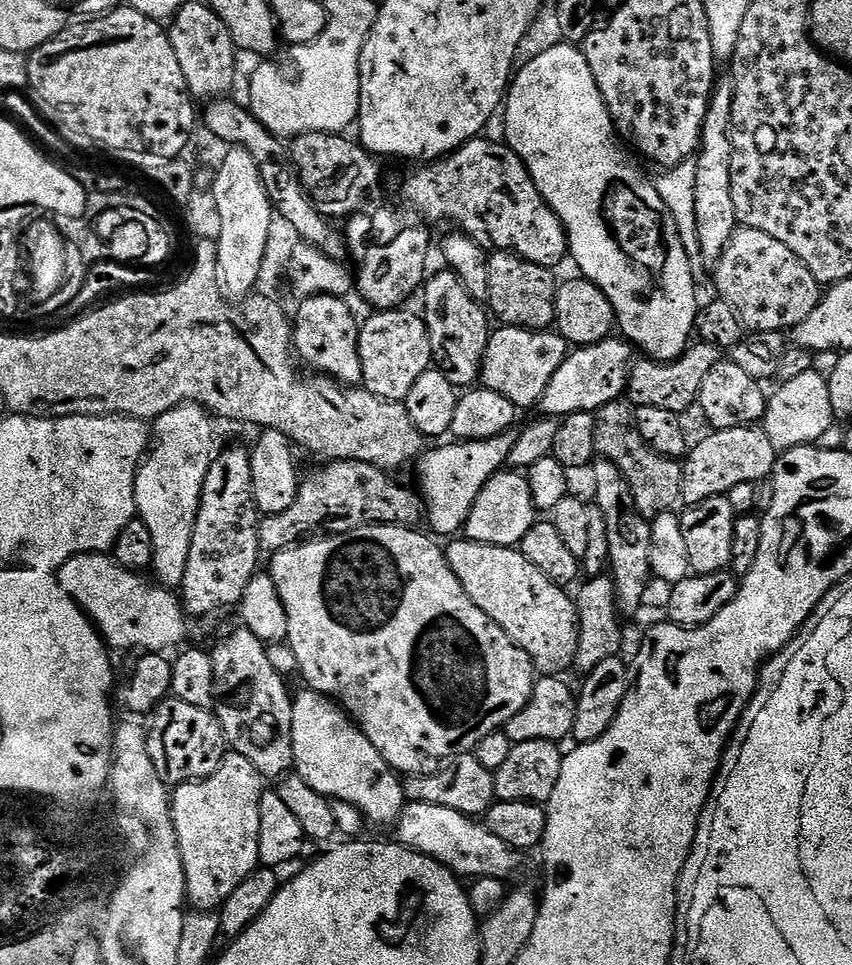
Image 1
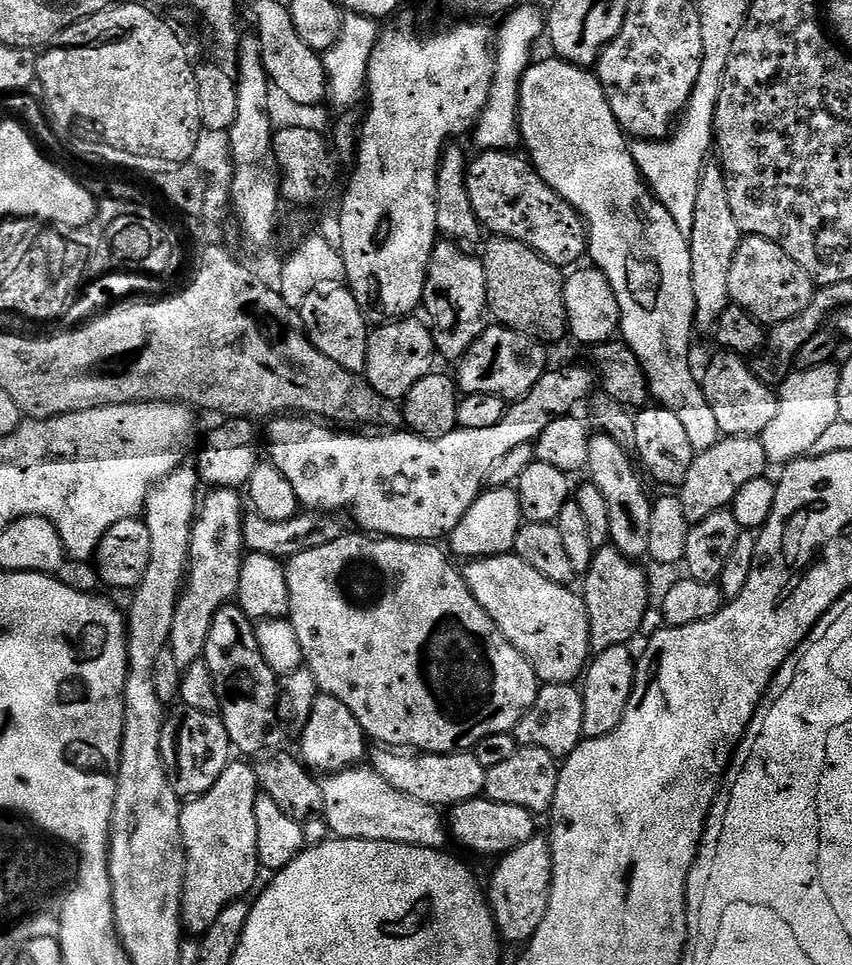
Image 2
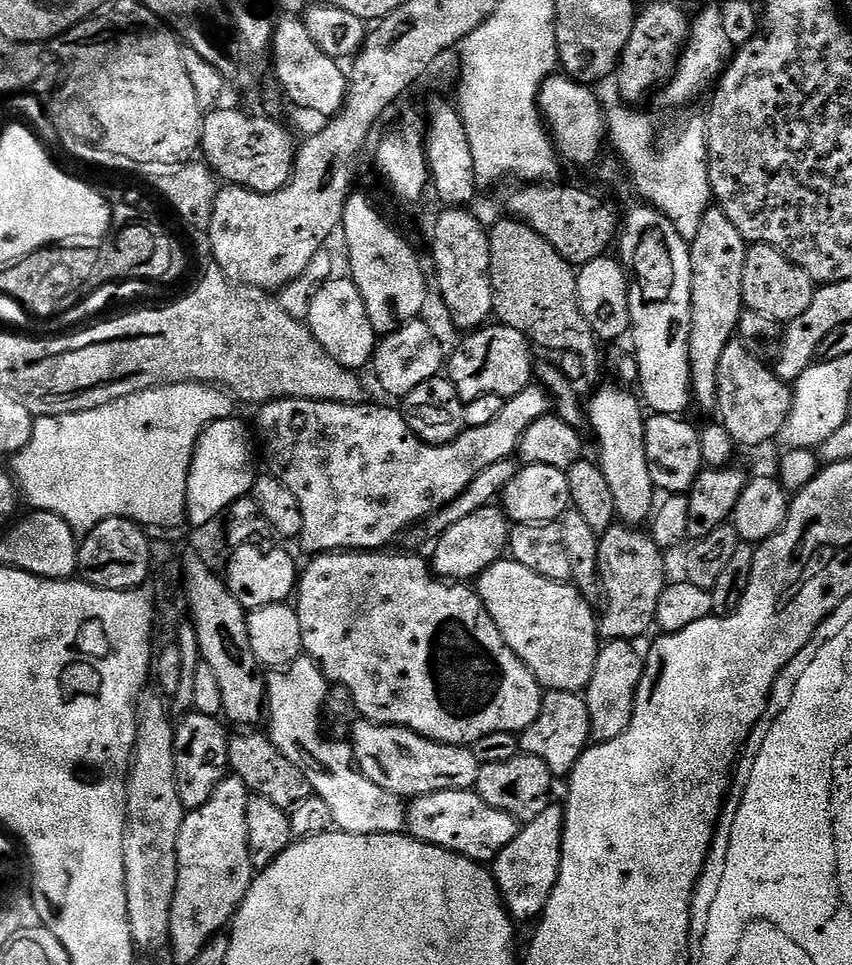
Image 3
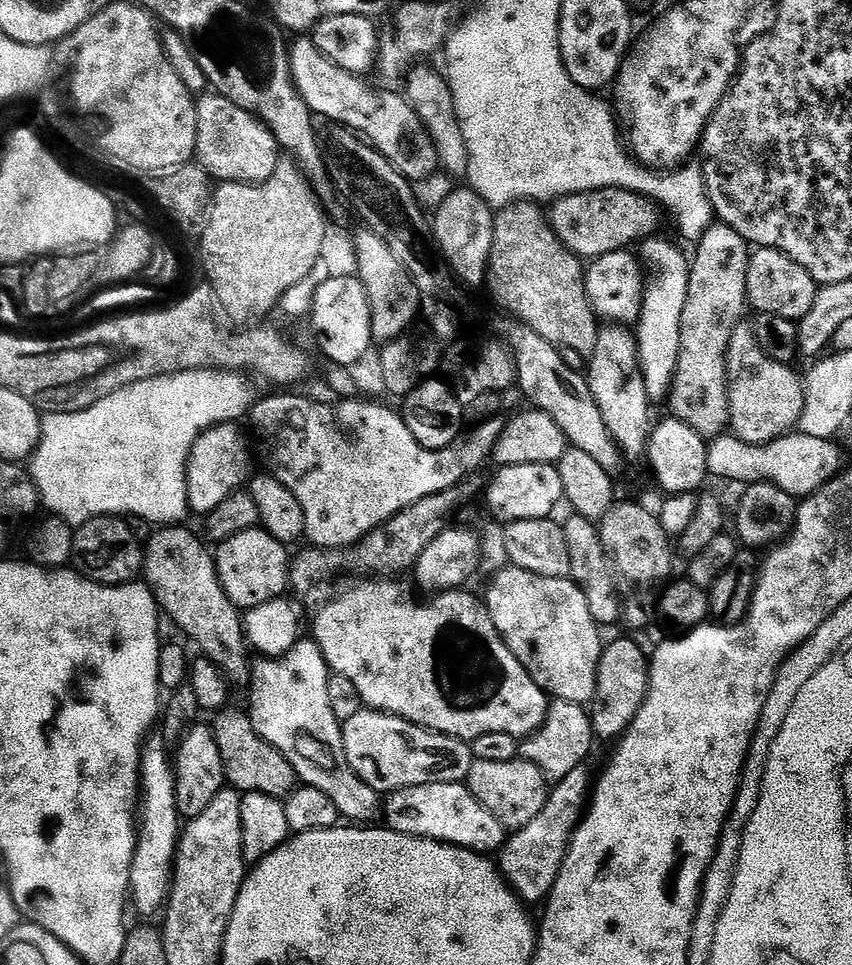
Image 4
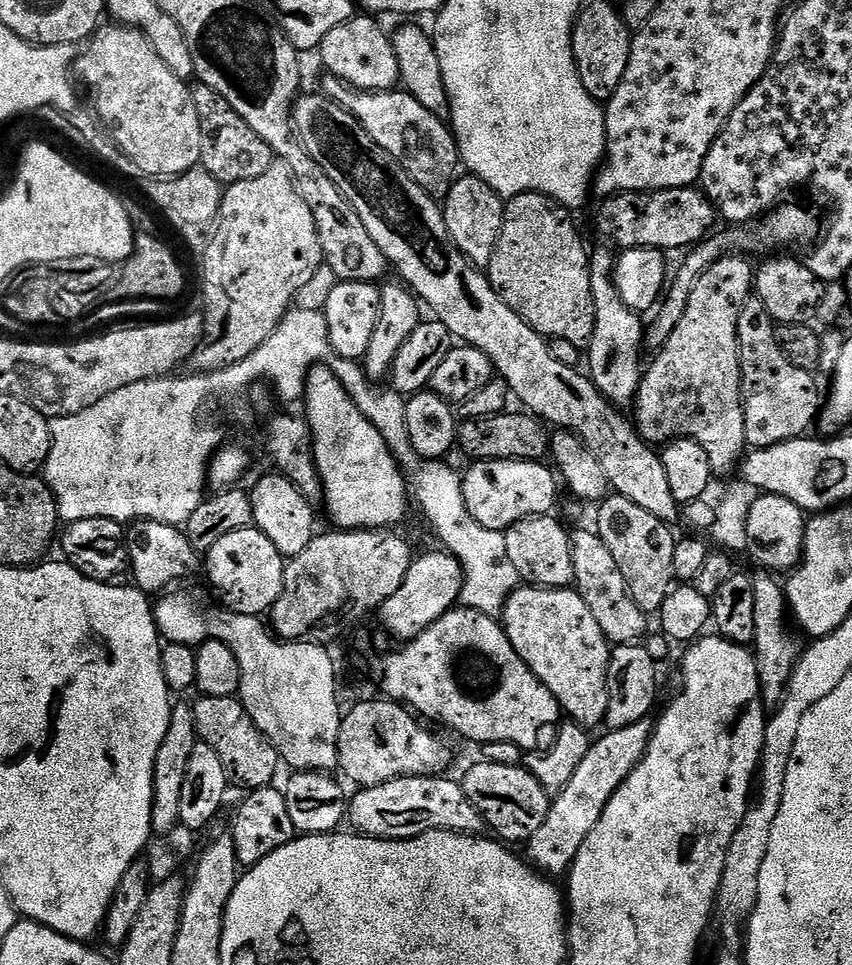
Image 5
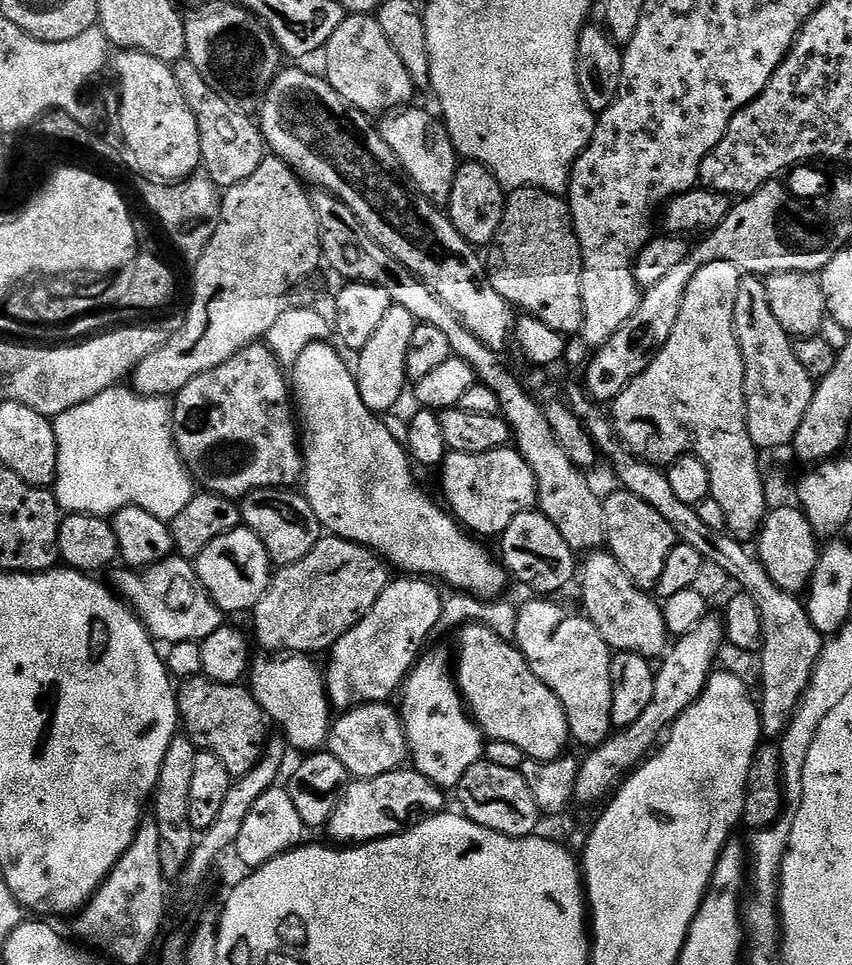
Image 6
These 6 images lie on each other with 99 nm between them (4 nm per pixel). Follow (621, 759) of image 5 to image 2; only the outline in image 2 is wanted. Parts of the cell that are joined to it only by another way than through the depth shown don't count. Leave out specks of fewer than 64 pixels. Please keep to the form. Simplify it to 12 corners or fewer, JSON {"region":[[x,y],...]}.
{"region":[[552,841],[495,861],[486,884],[501,941],[527,945],[546,918]]}

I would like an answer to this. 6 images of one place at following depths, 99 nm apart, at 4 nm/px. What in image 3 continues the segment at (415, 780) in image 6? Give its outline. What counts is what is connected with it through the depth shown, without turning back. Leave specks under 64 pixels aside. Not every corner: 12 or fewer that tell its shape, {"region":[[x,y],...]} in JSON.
{"region":[[475,790],[406,804],[407,835],[495,860],[520,829]]}

